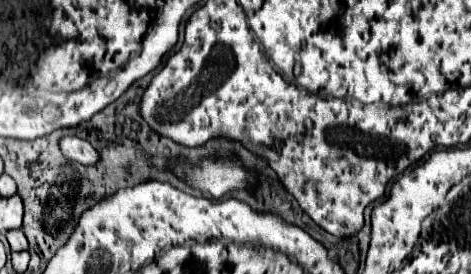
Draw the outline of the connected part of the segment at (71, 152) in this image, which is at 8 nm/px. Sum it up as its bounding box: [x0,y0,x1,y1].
[60,136,100,166]

